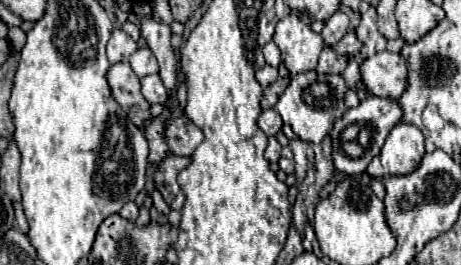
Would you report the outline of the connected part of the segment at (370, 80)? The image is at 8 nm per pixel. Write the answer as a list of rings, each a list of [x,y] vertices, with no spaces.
[[[381,51],[373,57],[367,57],[361,67],[361,83],[377,97],[387,99],[399,99],[405,89],[405,61],[399,53]]]

